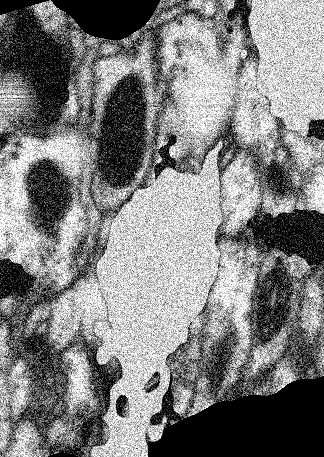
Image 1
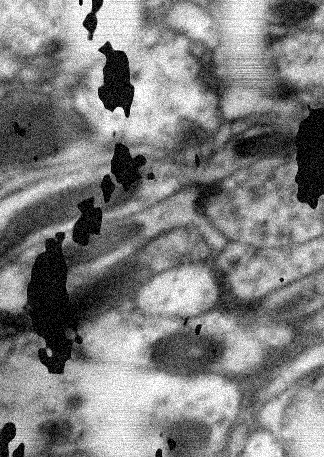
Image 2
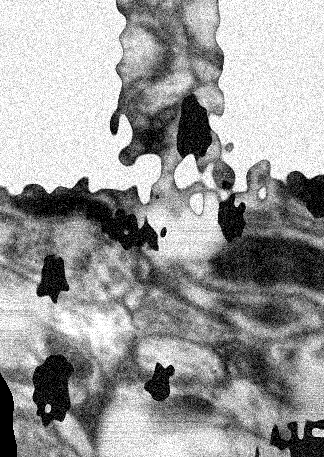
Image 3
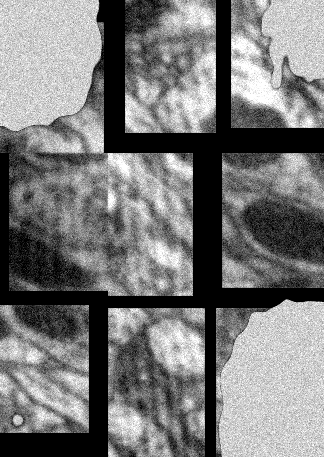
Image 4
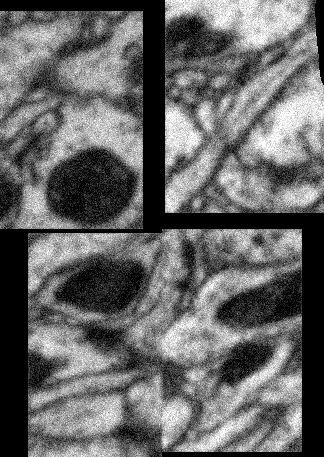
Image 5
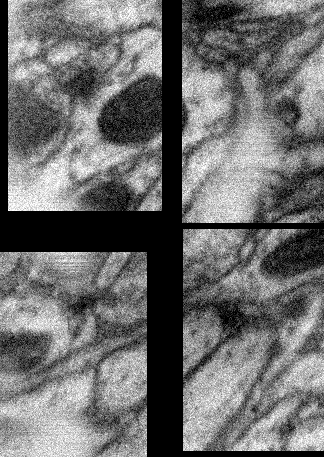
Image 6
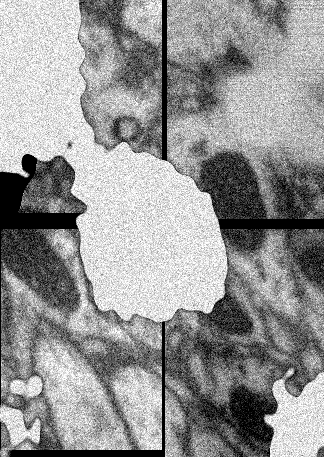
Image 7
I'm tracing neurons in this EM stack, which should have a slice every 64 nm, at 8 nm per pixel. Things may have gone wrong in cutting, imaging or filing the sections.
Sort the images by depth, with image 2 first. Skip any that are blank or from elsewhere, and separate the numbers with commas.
2, 3, 1, 4, 5, 6, 7

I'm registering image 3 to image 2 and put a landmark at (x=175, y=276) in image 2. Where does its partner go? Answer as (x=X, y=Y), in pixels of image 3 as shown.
(x=177, y=342)

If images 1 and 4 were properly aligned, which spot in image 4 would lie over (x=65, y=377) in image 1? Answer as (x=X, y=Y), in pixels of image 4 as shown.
(x=62, y=136)

